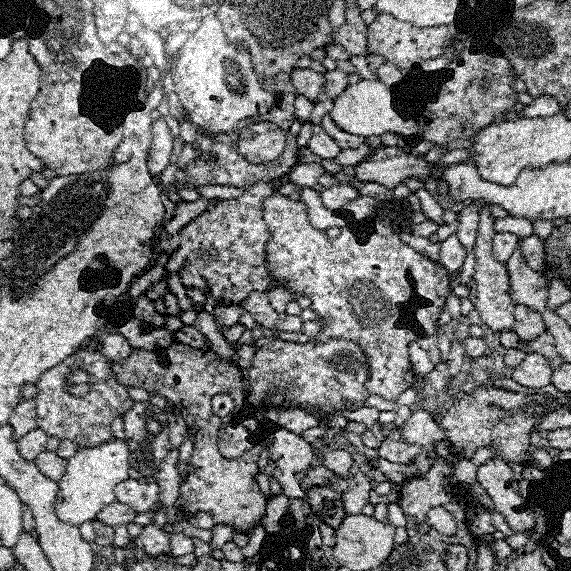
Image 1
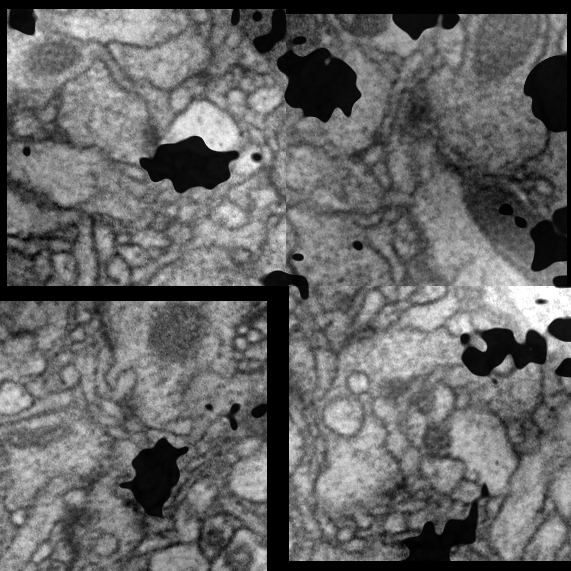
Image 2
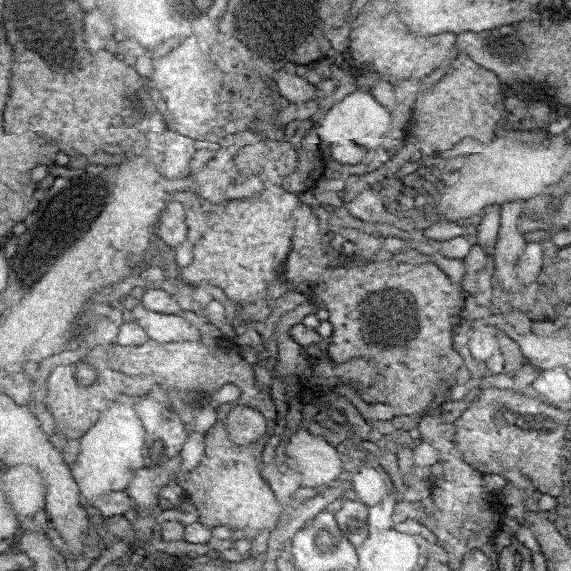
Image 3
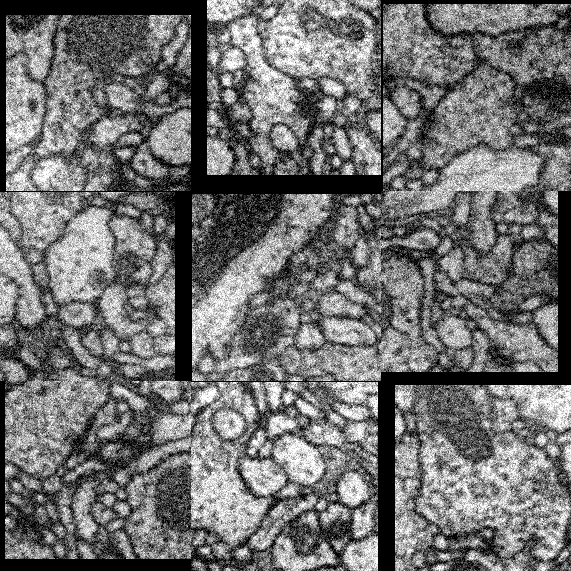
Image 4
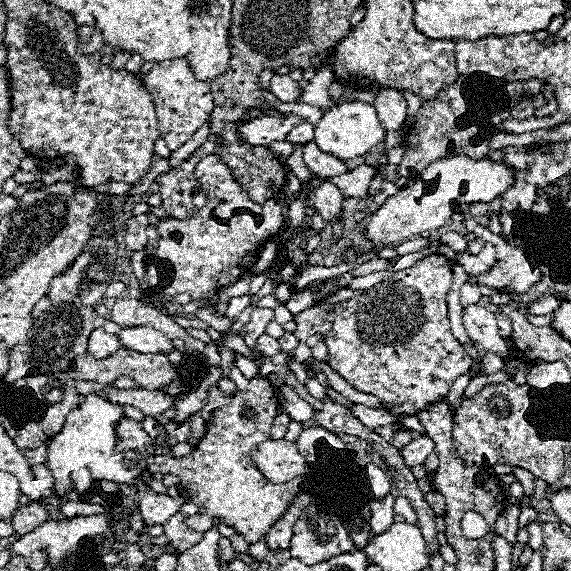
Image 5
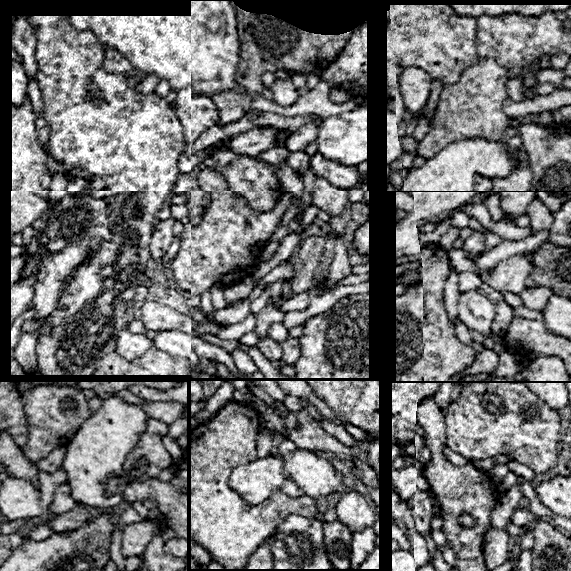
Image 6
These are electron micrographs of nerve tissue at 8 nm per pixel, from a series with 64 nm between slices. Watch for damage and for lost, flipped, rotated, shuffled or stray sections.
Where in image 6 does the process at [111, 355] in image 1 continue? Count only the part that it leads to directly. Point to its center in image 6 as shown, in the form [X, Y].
[131, 346]

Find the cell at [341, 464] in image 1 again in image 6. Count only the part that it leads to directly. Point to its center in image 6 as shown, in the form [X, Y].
[353, 510]

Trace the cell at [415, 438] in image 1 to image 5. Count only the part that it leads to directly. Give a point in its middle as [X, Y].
[419, 450]

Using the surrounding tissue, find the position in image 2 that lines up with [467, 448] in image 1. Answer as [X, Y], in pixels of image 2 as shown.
[78, 475]

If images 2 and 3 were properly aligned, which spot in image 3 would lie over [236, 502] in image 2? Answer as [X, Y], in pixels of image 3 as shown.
[331, 487]

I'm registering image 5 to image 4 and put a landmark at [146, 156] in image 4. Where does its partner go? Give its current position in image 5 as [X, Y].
[314, 151]

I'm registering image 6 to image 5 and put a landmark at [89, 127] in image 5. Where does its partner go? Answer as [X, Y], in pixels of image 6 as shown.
[118, 150]

